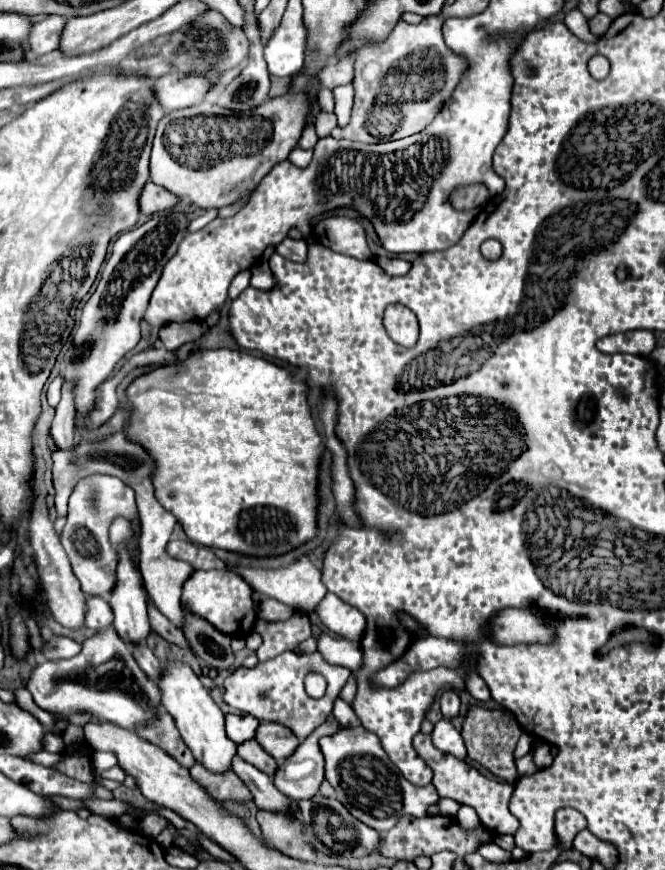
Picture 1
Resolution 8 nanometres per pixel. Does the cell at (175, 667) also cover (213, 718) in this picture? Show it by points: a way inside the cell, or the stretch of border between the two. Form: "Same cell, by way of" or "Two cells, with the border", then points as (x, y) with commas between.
Same cell, by way of (206, 721)

